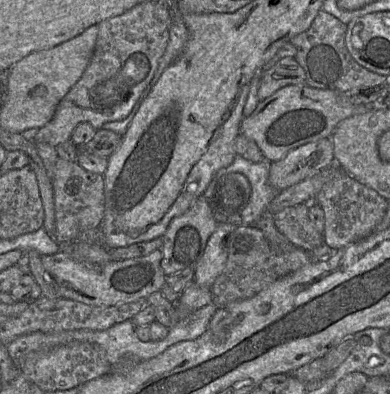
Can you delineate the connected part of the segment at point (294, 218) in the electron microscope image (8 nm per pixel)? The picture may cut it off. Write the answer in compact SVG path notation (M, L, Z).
M308 204L287 207L273 215L277 229L296 247L311 252L323 241L308 216Z

